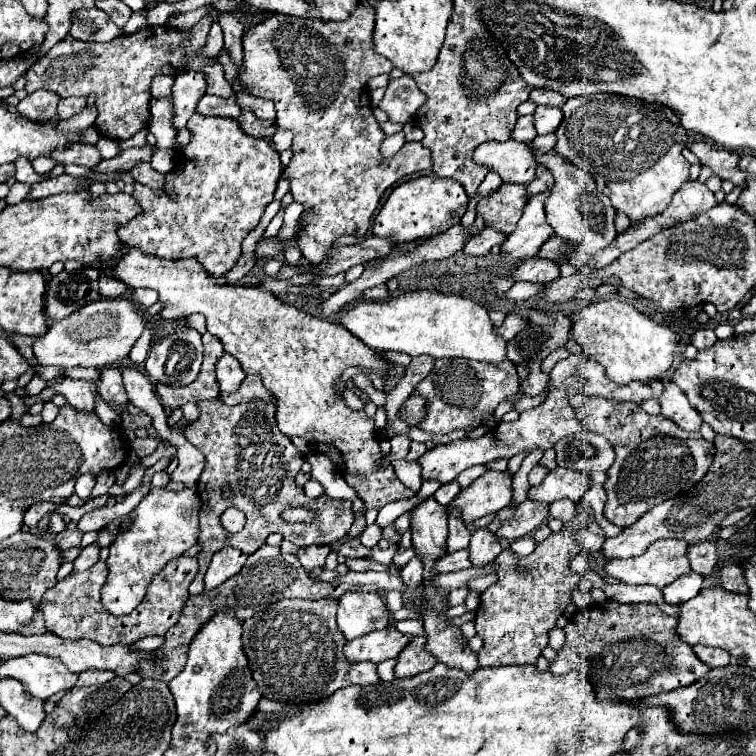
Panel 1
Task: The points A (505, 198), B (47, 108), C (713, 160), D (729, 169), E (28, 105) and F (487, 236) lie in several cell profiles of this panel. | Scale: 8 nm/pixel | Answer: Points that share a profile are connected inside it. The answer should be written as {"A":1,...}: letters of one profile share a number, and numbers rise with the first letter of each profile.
{"A":1,"B":2,"C":3,"D":3,"E":2,"F":4}

